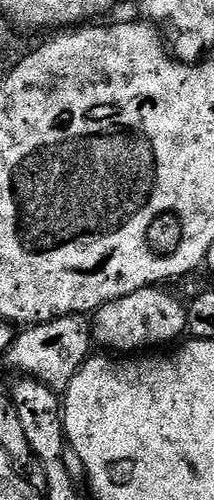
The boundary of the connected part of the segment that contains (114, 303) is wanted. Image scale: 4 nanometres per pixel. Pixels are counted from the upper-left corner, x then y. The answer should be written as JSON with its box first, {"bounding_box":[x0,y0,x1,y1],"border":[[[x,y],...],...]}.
{"bounding_box":[93,286,187,354],"border":[[[163,286],[142,288],[136,292],[130,292],[128,296],[119,296],[115,300],[110,300],[105,306],[98,308],[93,313],[94,343],[104,344],[107,347],[104,349],[115,354],[139,354],[144,350],[162,349],[159,348],[162,344],[174,345],[180,339],[178,336],[187,332],[187,304],[179,301],[173,293],[166,292],[165,289],[166,287]]]}

